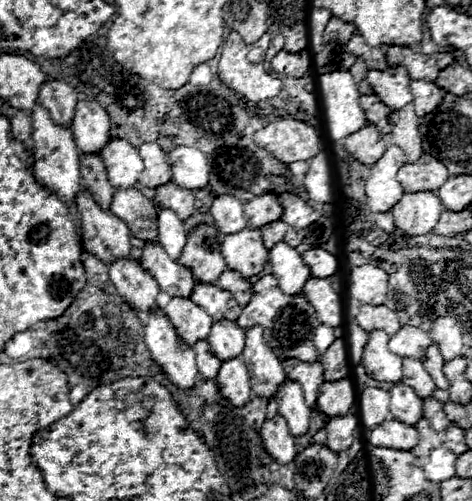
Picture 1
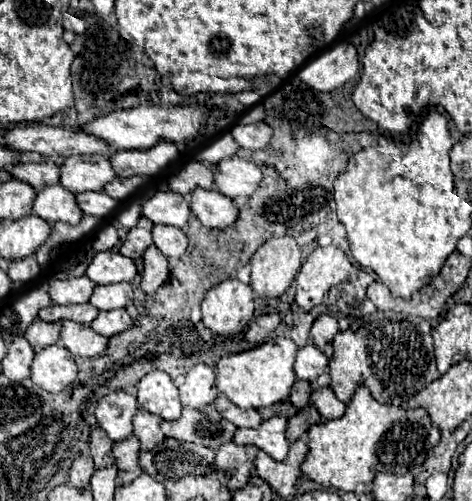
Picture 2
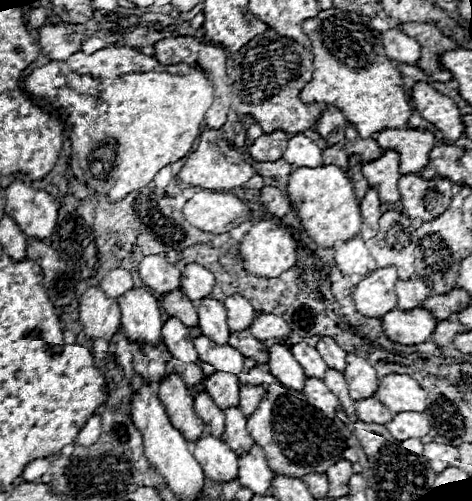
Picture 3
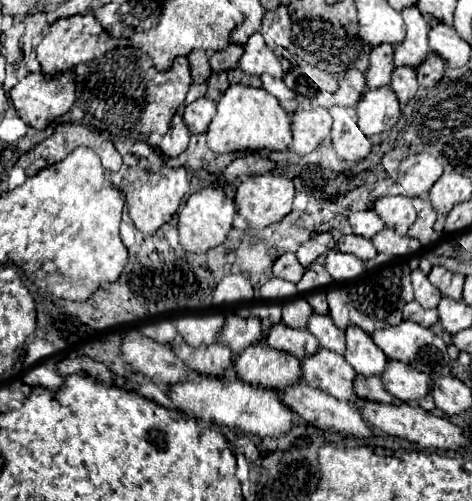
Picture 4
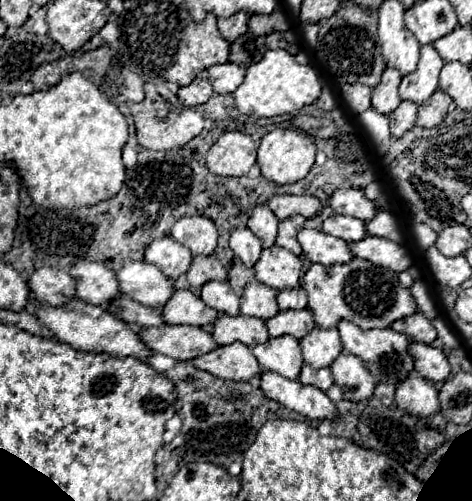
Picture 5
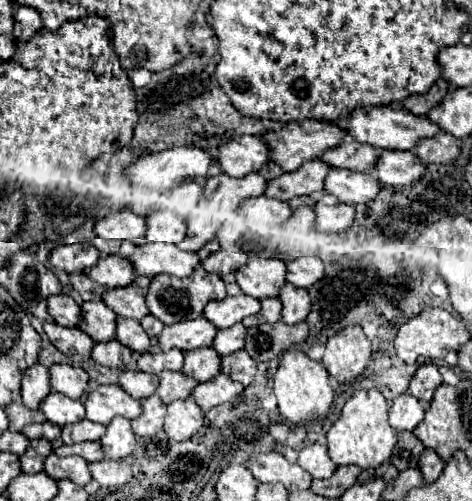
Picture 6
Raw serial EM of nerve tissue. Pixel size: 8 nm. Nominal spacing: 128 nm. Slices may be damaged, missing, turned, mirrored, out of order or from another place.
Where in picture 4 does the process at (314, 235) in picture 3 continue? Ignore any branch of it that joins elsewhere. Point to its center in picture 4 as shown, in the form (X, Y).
(246, 116)

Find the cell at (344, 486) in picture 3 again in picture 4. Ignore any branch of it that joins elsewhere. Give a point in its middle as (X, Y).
(425, 293)

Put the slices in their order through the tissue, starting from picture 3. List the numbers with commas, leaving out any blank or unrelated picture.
3, 2, 4, 5, 1, 6

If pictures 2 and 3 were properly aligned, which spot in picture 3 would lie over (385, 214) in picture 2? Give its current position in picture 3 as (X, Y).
(142, 126)

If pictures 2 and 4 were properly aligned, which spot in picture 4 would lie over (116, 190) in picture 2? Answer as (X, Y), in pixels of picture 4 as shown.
(321, 353)

